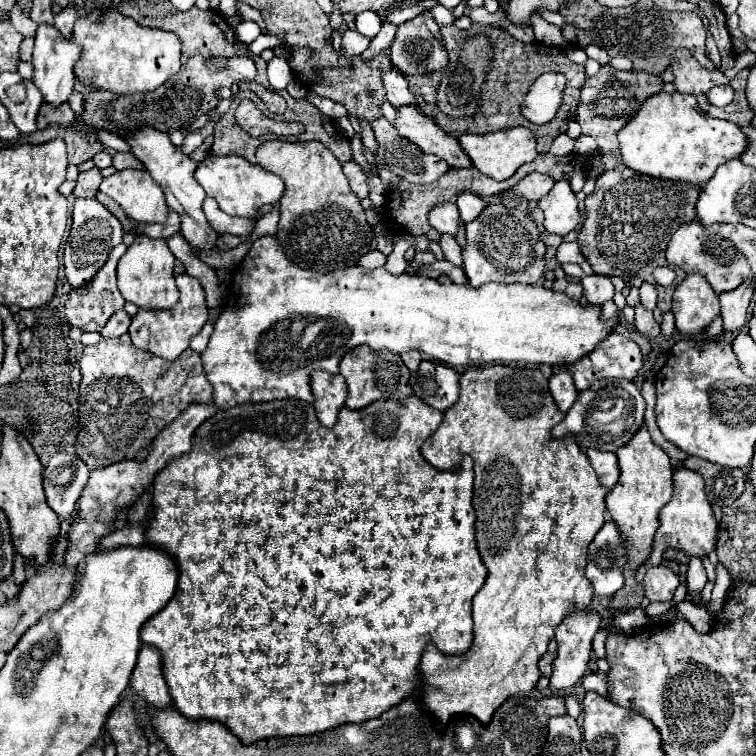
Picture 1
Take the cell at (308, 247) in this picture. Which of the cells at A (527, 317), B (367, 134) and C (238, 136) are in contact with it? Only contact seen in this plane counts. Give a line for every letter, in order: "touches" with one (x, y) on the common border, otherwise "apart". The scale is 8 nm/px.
A: touches (308, 267)
B: apart
C: touches (257, 147)

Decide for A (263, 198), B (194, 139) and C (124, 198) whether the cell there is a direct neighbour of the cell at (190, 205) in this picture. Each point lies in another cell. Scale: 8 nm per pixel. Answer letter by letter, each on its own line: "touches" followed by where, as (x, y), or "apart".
A: touches (197, 181)
B: touches (182, 152)
C: touches (160, 187)

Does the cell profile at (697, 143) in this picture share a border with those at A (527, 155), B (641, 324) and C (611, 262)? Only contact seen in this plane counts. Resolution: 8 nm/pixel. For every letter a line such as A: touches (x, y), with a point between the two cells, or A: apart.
A: apart
B: apart
C: touches (659, 178)

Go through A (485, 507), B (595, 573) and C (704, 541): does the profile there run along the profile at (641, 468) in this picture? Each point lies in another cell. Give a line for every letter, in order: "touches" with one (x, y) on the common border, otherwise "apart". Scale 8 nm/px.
A: touches (605, 505)
B: touches (626, 555)
C: touches (657, 527)

